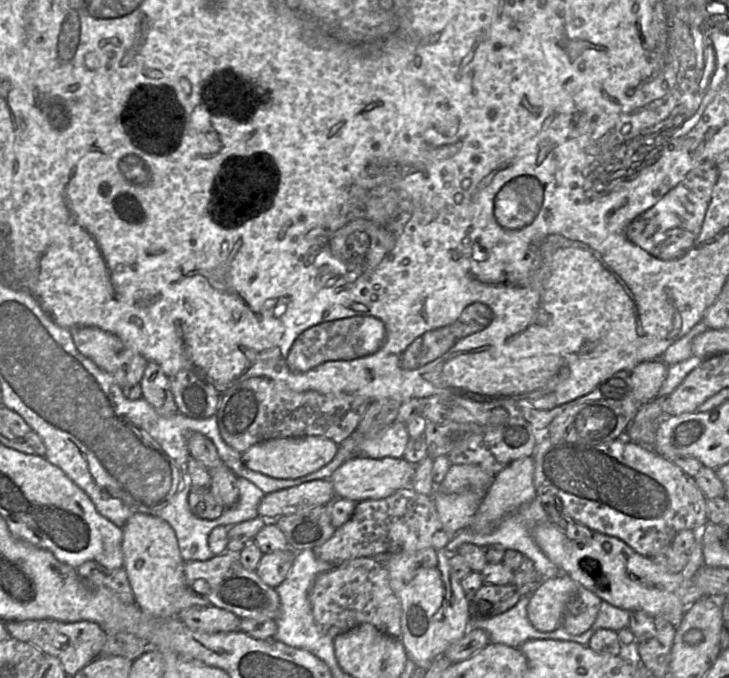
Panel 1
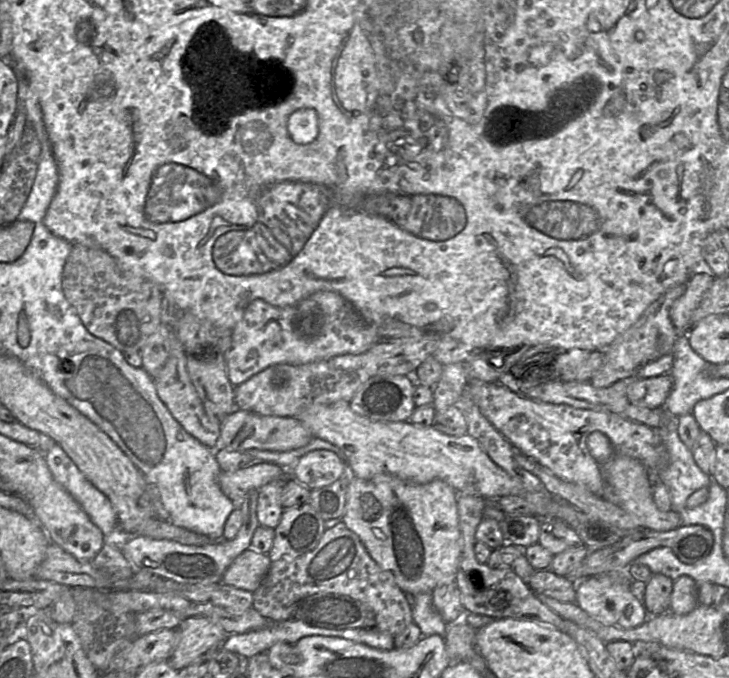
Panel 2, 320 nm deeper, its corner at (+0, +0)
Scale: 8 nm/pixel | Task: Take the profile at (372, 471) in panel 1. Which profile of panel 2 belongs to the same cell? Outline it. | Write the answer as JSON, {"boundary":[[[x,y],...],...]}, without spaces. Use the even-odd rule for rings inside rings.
{"boundary":[[[324,449],[303,455],[293,468],[295,480],[310,490],[328,486],[346,472],[346,463],[334,452]]]}

